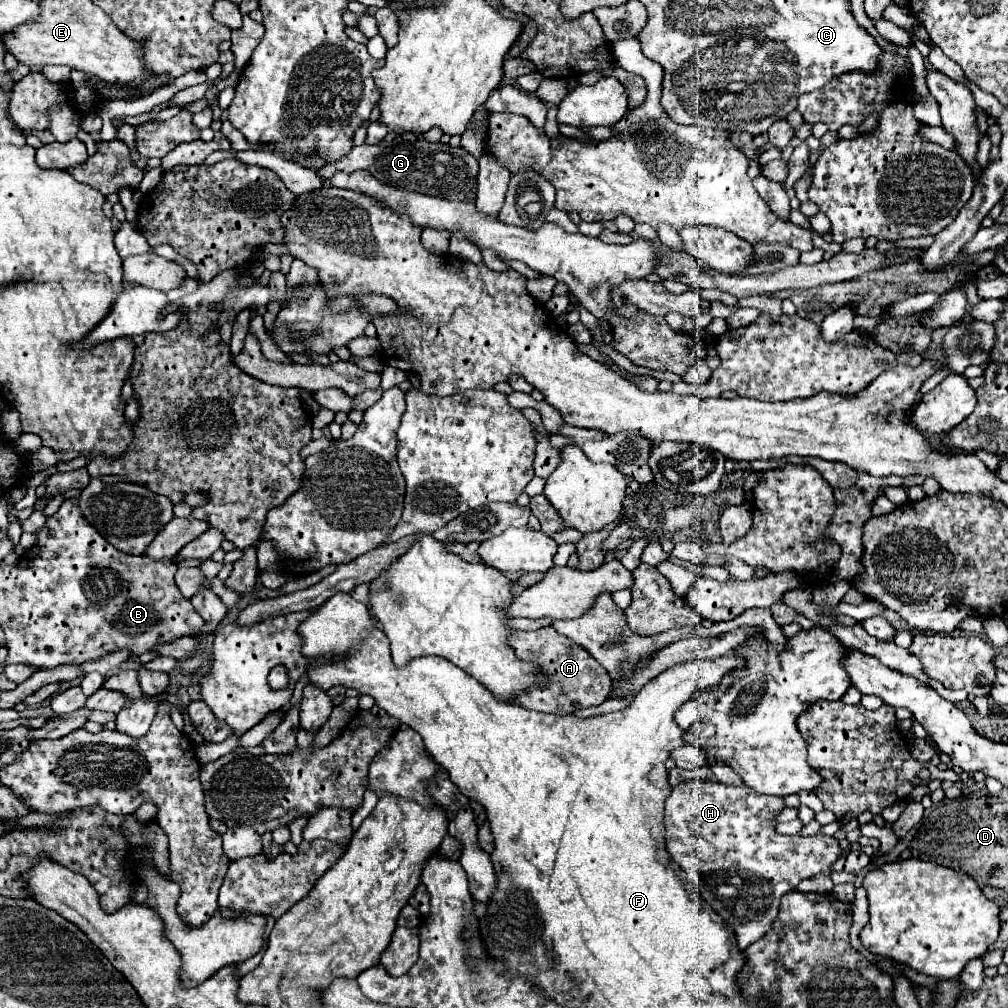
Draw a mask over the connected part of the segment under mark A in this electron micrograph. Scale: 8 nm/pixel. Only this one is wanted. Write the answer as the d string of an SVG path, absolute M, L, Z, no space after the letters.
M543 627L537 631L513 631L507 637L507 643L515 649L515 655L523 661L535 663L545 677L543 685L531 685L517 693L515 703L525 709L535 709L541 713L555 713L555 715L569 715L581 707L599 705L611 693L611 677L605 667L601 667L583 647L567 641L551 627Z

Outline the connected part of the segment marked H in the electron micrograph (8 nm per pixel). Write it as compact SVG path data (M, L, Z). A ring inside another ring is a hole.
M685 781L671 789L665 801L665 845L671 859L687 873L691 889L699 891L705 903L717 911L727 925L735 929L737 947L743 951L761 939L773 925L781 897L795 889L799 881L817 873L827 873L829 865L841 855L841 847L829 835L817 833L813 837L779 835L767 821L783 809L781 797L767 797L753 789L723 785L719 781Z

